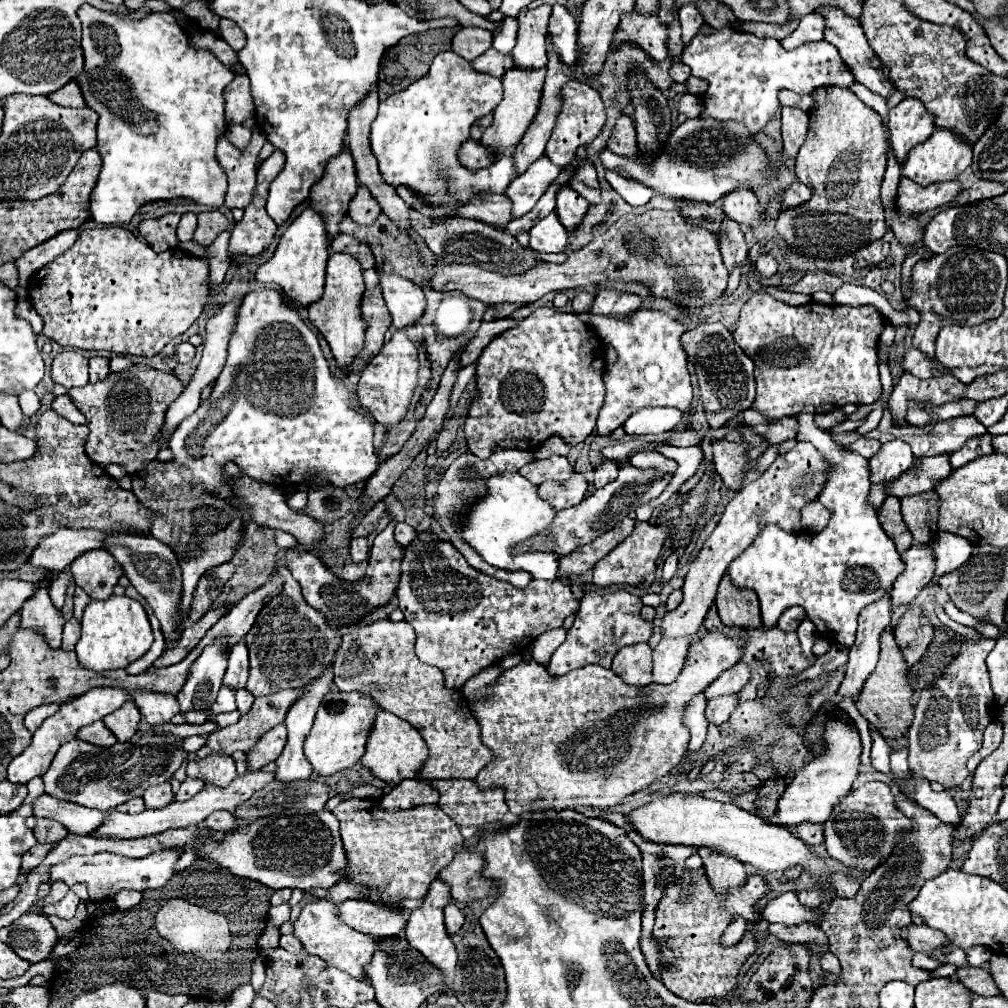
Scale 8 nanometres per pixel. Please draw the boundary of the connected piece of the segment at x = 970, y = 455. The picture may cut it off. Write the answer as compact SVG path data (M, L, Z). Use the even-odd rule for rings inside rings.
M988 434L988 436L982 436L982 438L972 438L972 440L968 440L960 450L952 452L952 454L950 454L950 466L952 466L952 470L962 468L964 464L968 464L968 462L972 462L972 460L976 460L976 458L980 458L980 456L992 454L994 450L992 450L990 438L992 438L990 434Z

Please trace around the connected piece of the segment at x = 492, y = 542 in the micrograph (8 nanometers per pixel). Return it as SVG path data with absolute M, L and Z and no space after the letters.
M518 472L498 474L492 480L488 480L488 496L472 508L472 516L468 516L468 524L464 524L464 540L480 552L480 556L504 570L526 570L534 578L542 580L556 580L558 560L560 556L556 552L544 552L544 550L528 550L528 552L514 552L518 544L528 542L542 530L550 528L556 518L556 508L552 508L546 500L538 496L538 486L520 476Z

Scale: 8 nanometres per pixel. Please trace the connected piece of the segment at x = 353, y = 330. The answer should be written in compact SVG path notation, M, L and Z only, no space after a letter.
M330 254L326 264L326 286L320 300L312 302L310 322L324 334L328 340L334 358L338 360L338 368L344 370L352 358L356 356L358 348L364 346L364 320L360 316L360 296L364 292L362 268L354 256L348 254Z

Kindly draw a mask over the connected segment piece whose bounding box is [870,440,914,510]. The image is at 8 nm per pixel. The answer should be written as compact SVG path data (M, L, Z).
M892 440L882 444L880 452L870 458L870 482L872 482L870 504L876 510L886 498L884 480L894 480L896 476L900 476L900 472L912 466L912 460L914 456L910 452L910 446L902 440Z

